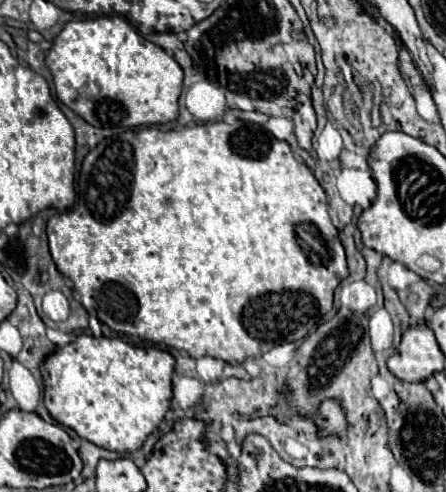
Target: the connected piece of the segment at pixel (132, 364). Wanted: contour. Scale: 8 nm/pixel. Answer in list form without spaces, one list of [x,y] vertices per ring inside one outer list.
[[[89,334],[77,336],[67,346],[49,354],[41,366],[45,380],[45,408],[63,426],[73,428],[81,438],[117,452],[133,452],[143,446],[145,438],[159,426],[171,404],[171,376],[175,358],[159,348],[129,346],[119,338],[95,338]]]

